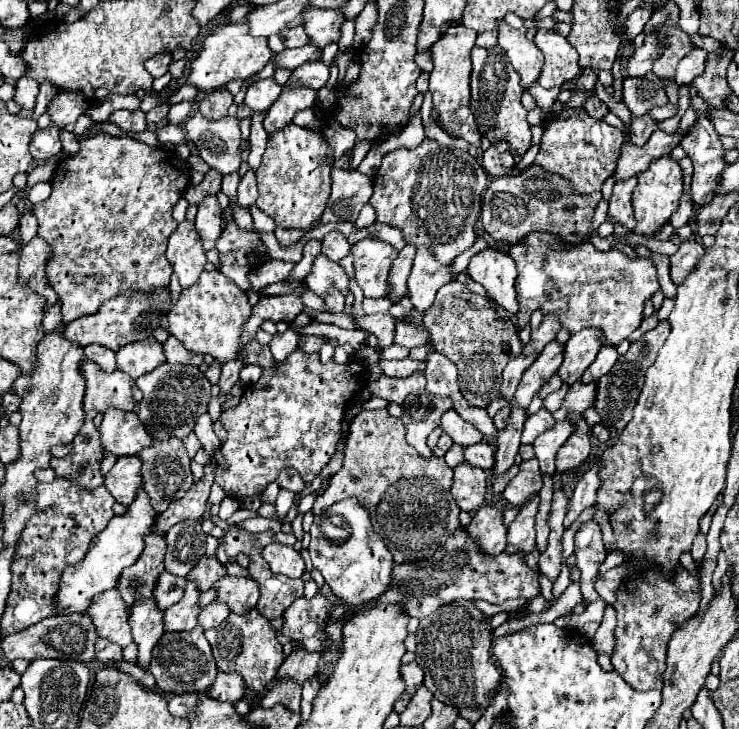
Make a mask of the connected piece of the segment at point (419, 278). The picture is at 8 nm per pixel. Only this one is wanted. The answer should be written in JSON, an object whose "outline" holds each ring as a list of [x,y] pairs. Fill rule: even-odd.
{"outline":[[[420,247],[412,265],[412,273],[408,277],[408,295],[414,309],[424,313],[432,305],[436,291],[456,277],[458,273],[454,273],[452,265],[438,263],[430,249]]]}

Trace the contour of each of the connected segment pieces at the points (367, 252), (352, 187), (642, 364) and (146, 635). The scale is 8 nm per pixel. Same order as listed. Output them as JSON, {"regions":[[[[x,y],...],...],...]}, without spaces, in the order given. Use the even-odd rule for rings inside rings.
{"regions":[[[[366,237],[352,247],[356,282],[367,298],[385,298],[388,295],[388,273],[398,251],[378,239]]],[[[332,169],[332,193],[320,223],[342,223],[354,221],[360,209],[370,201],[372,177],[360,171]]],[[[660,321],[656,329],[644,333],[644,337],[636,343],[630,345],[628,353],[624,355],[624,365],[614,365],[610,373],[606,373],[604,377],[600,377],[598,387],[596,387],[596,401],[594,401],[594,409],[600,415],[600,425],[604,425],[608,431],[616,431],[622,433],[622,429],[626,427],[626,423],[632,417],[632,409],[638,401],[638,395],[642,391],[644,385],[644,377],[646,377],[646,369],[656,361],[660,347],[664,345],[666,337],[670,335],[670,325],[668,321]]],[[[154,597],[138,599],[132,607],[130,625],[132,625],[134,641],[138,645],[138,665],[142,669],[148,669],[150,653],[164,633],[162,617],[164,617],[164,611],[158,609]]]]}

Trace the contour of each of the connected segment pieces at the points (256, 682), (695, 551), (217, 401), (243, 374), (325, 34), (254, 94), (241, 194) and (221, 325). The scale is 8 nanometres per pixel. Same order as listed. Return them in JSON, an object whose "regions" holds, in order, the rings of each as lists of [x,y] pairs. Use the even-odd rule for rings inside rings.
{"regions":[[[[250,609],[246,615],[230,613],[222,625],[206,629],[204,635],[212,647],[218,669],[224,673],[240,673],[250,691],[262,693],[276,679],[276,673],[284,661],[284,651],[276,639],[276,631],[270,627],[270,621],[256,609]]],[[[698,534],[692,544],[691,555],[695,561],[703,558],[706,552],[706,537],[704,534]]],[[[228,395],[228,397],[224,397],[224,399],[220,399],[220,397],[212,397],[210,399],[210,405],[208,405],[208,415],[212,417],[212,421],[216,423],[218,419],[220,419],[220,413],[222,413],[222,403],[224,401],[228,401],[232,395]]],[[[246,365],[242,371],[240,371],[240,381],[242,385],[252,385],[260,379],[260,373],[262,369],[258,369],[258,365]]],[[[308,7],[304,13],[304,29],[310,35],[310,43],[320,49],[328,43],[340,41],[340,27],[344,23],[344,13],[338,9],[318,9]]],[[[260,79],[248,87],[244,103],[252,111],[266,111],[278,99],[280,91],[282,91],[282,87],[274,79]]],[[[250,169],[242,179],[240,179],[240,185],[238,185],[238,193],[236,193],[236,199],[242,207],[250,207],[258,197],[258,189],[256,189],[256,173]]],[[[218,269],[204,271],[196,285],[182,289],[180,299],[168,315],[170,333],[184,343],[186,349],[198,355],[212,355],[218,363],[228,363],[242,357],[244,363],[274,363],[270,347],[260,345],[256,339],[242,343],[240,333],[242,325],[250,313],[248,297],[242,289],[238,289],[230,279],[226,279]],[[246,357],[246,359],[244,359]]]]}

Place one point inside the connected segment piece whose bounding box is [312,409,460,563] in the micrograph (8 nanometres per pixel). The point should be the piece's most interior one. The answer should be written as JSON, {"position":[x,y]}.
{"position":[412,509]}

